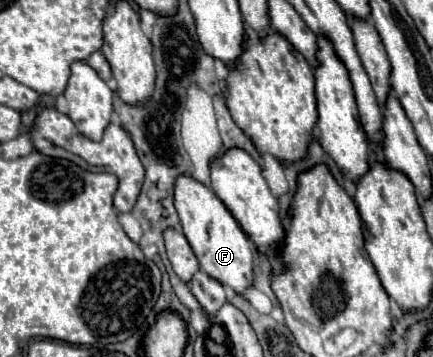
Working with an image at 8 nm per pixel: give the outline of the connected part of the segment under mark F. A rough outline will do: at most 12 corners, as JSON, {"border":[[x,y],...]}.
{"border":[[191,175],[173,203],[201,271],[237,293],[253,283],[249,237]]}

